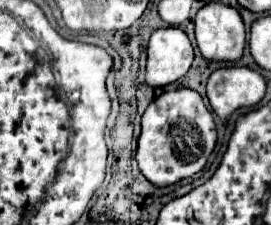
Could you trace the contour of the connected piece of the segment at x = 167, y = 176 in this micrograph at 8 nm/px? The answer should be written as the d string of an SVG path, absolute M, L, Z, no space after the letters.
M192 88L162 92L142 114L136 162L154 186L170 186L200 172L216 144L216 126L202 96Z

